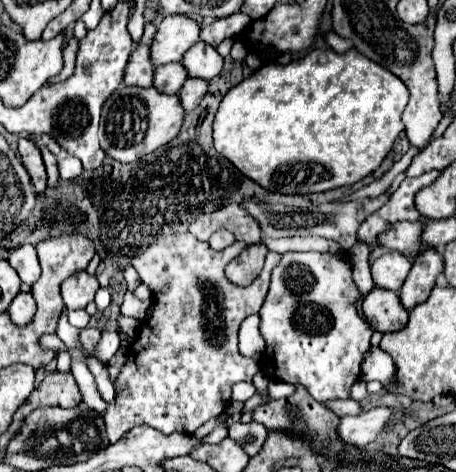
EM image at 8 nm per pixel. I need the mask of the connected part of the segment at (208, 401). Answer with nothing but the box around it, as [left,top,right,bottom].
[104,234,282,442]

